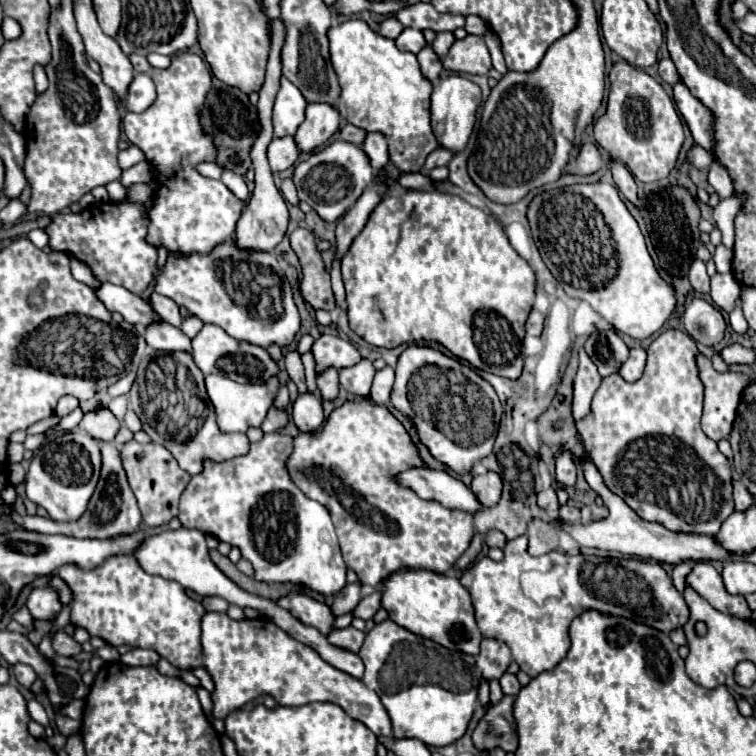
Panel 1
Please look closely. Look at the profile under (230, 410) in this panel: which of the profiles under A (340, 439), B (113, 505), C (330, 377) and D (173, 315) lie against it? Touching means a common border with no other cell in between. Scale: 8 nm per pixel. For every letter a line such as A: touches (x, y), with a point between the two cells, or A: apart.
A: apart
B: apart
C: apart
D: apart

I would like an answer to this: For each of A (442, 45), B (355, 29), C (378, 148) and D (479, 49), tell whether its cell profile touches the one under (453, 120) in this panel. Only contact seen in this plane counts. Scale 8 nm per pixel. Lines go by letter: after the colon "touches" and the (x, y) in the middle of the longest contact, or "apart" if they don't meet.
A: apart
B: touches (430, 117)
C: apart
D: touches (458, 73)

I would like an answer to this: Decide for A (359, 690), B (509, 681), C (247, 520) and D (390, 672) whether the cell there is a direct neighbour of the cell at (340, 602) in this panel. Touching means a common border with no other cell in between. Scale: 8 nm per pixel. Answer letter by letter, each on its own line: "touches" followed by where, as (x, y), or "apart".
A: apart
B: apart
C: touches (341, 589)
D: apart

